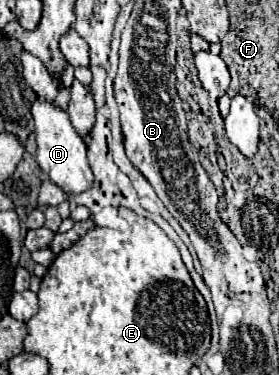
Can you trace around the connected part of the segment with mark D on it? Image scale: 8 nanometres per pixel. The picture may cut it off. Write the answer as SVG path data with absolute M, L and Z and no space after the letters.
M38 98L32 106L32 118L34 118L34 134L36 134L36 162L40 170L66 194L80 194L88 188L92 188L92 170L88 166L86 158L86 144L74 130L68 114L60 108L56 108L50 102L44 102Z

